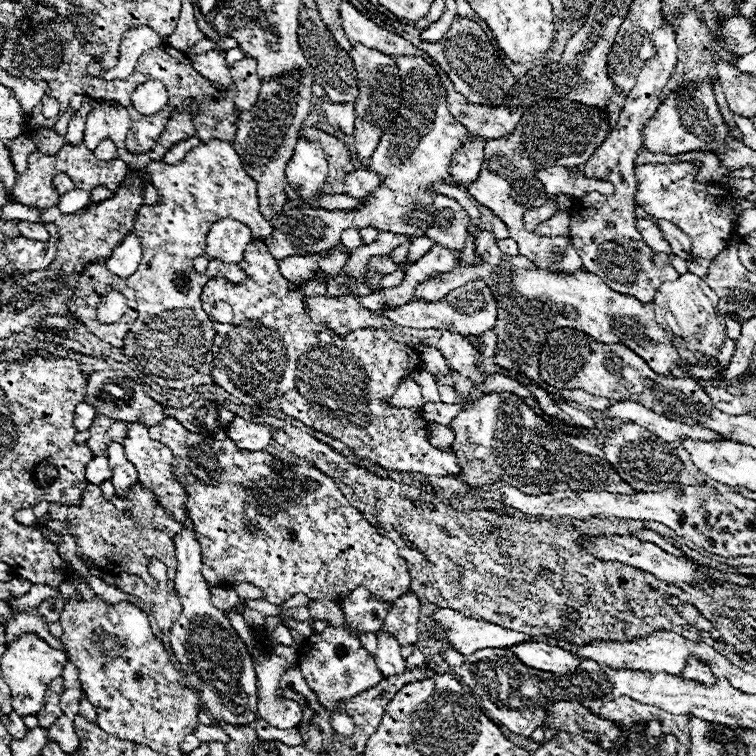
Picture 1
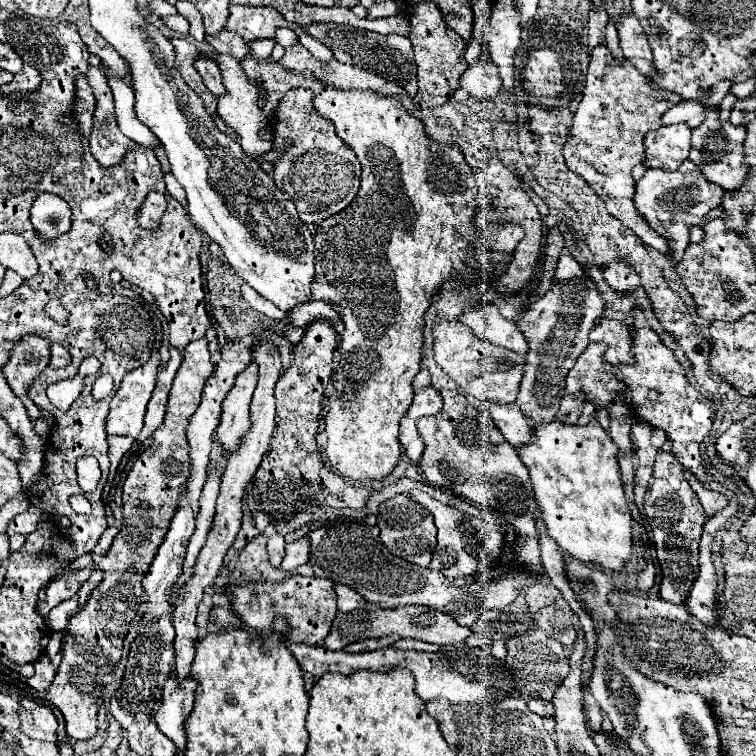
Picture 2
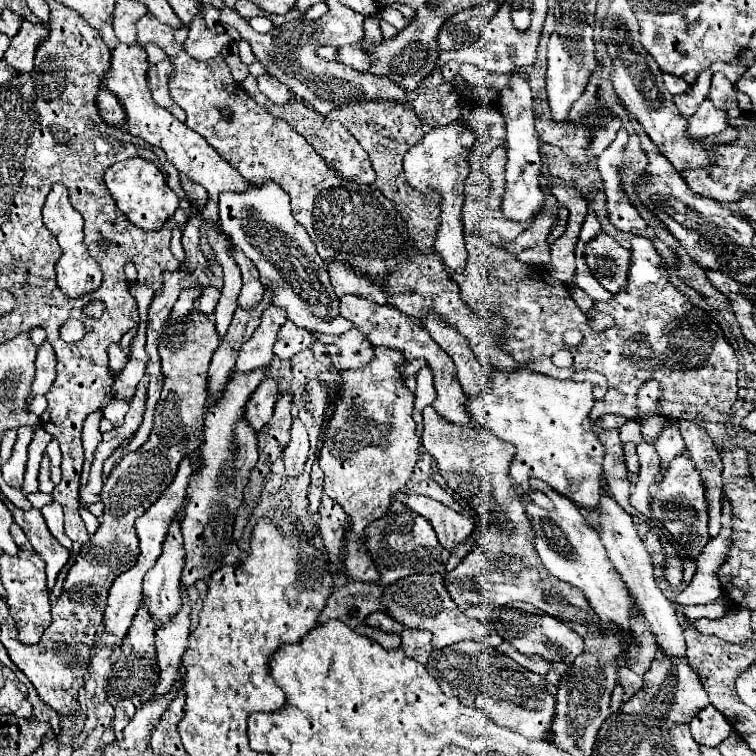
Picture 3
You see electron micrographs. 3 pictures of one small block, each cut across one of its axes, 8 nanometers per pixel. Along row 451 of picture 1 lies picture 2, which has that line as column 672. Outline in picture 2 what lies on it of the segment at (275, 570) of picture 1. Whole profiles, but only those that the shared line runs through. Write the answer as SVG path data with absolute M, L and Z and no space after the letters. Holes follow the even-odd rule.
M686 160L678 170L646 170L646 174L636 184L634 204L638 212L650 222L654 230L658 230L664 238L670 240L674 250L674 262L684 256L686 246L690 244L690 228L700 224L700 220L714 208L722 204L726 190L708 182L702 170L690 160Z

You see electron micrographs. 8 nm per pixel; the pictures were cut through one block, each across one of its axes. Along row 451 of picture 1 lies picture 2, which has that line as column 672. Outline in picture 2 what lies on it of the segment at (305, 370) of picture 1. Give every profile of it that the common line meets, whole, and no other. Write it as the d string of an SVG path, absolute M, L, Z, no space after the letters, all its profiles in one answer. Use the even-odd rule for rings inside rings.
M634 306L632 318L634 318L634 328L630 332L630 346L632 346L634 364L632 366L610 366L608 362L602 360L608 346L604 346L604 342L592 342L584 350L584 354L580 354L580 358L576 360L576 366L568 372L566 392L574 394L574 390L576 392L582 390L590 402L594 402L596 406L602 406L602 408L608 408L624 392L624 402L626 402L626 406L630 406L630 410L636 410L636 412L632 412L636 418L646 420L654 428L662 428L668 434L668 438L672 438L672 444L674 444L672 454L678 458L678 462L684 468L694 472L696 478L704 480L704 484L711 490L723 491L728 495L730 500L728 506L712 518L708 518L703 526L702 534L717 534L742 516L739 515L740 505L736 494L733 491L729 492L720 482L706 473L706 466L701 458L700 444L714 424L714 410L718 410L718 406L716 406L716 402L712 402L710 398L702 396L698 390L692 388L692 384L688 382L686 372L680 366L680 362L676 360L674 352L668 346L664 346L660 336L648 326L648 320L644 318L644 310L640 306ZM652 388L660 392L660 398L656 402L650 402L646 398L646 392Z

